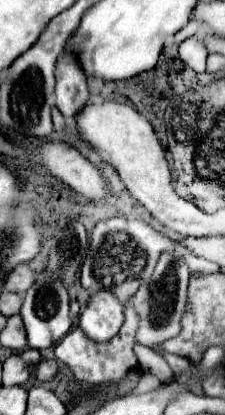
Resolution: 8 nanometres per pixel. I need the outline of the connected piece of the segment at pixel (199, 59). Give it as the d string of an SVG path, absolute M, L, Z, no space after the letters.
M196 37L186 39L186 41L182 43L182 47L180 47L180 57L182 57L182 61L184 61L190 69L194 69L196 73L198 73L198 71L204 71L204 67L206 67L206 55L208 55L208 51L204 49L204 45L202 45Z

